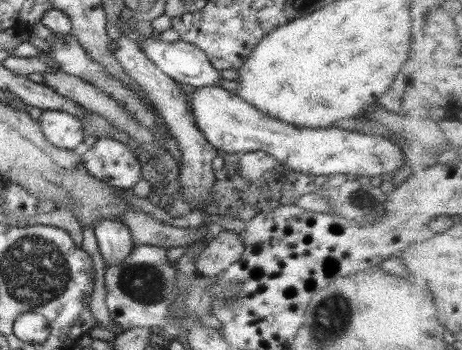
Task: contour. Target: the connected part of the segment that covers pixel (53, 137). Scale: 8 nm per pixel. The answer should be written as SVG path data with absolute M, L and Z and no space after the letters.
M41 110L38 121L48 143L72 151L84 139L81 120L63 111Z

